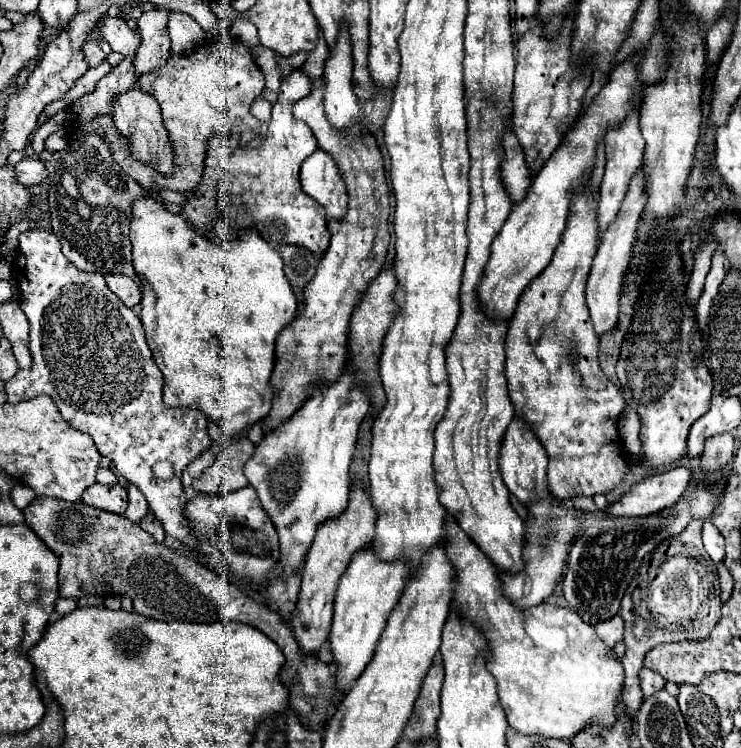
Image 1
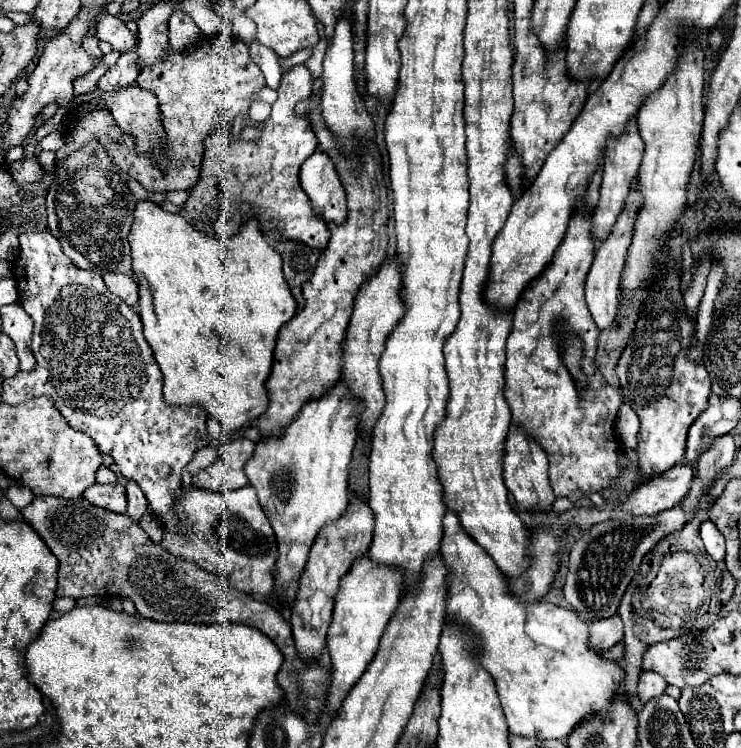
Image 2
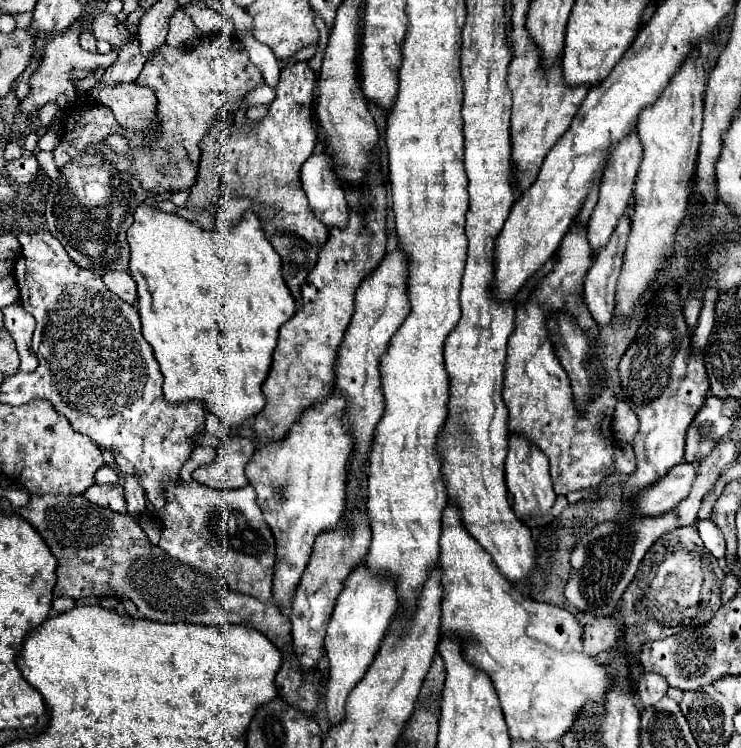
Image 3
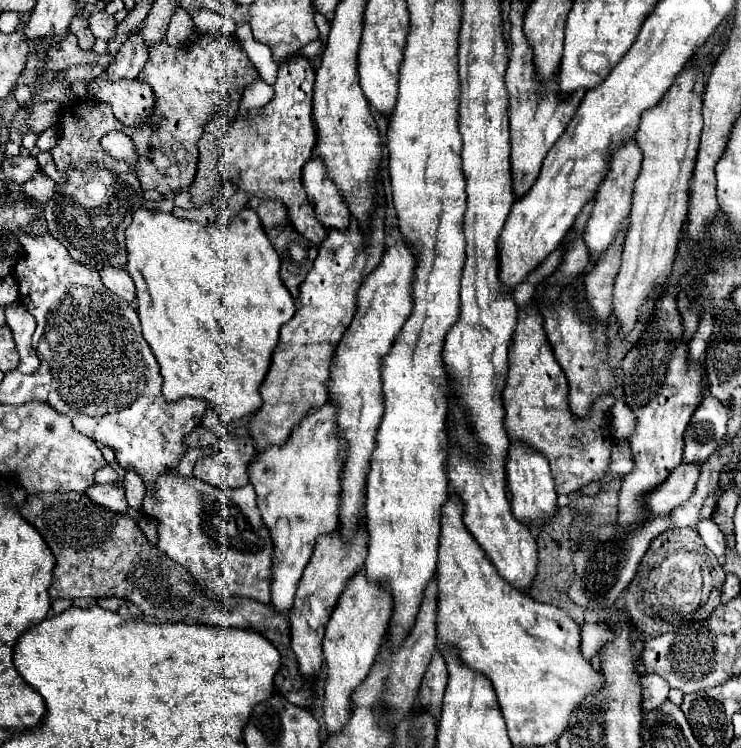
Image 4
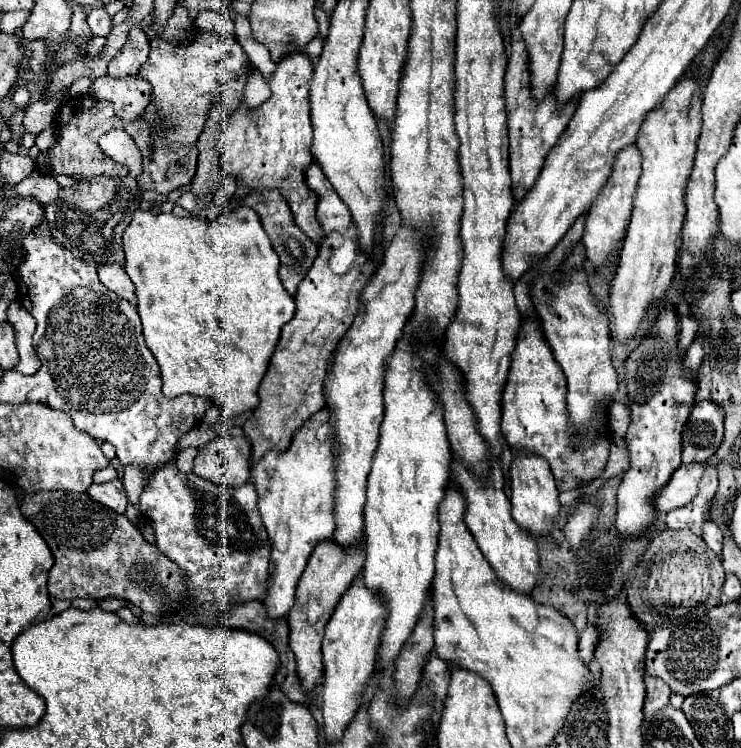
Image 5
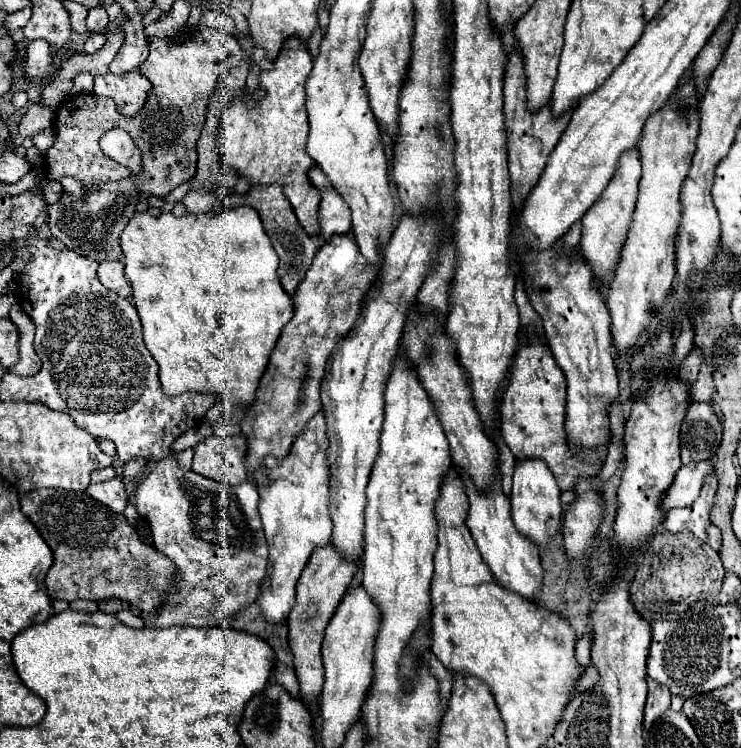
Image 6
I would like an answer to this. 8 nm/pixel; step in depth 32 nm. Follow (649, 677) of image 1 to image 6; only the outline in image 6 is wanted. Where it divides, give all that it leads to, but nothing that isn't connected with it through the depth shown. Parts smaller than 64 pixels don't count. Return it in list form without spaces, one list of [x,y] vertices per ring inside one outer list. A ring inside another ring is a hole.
[[[648,678],[648,698],[646,698],[646,708],[644,708],[644,726],[650,728],[652,722],[664,714],[664,710],[670,708],[670,690],[668,686],[660,686],[656,680]]]

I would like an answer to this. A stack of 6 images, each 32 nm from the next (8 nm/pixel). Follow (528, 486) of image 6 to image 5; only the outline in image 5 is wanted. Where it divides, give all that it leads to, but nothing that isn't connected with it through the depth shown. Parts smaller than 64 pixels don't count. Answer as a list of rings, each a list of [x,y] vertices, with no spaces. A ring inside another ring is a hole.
[[[512,448],[512,464],[510,464],[510,502],[512,502],[512,516],[524,530],[532,532],[534,536],[546,534],[554,526],[554,518],[560,512],[558,502],[558,488],[554,484],[554,476],[550,472],[548,462],[542,456],[520,452]]]

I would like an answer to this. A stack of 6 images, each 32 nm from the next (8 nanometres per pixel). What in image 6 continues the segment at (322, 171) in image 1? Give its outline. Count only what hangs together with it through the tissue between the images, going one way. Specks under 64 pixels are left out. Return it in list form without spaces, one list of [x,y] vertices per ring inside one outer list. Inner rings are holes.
[[[312,166],[308,178],[312,186],[316,186],[322,192],[322,200],[318,206],[318,222],[322,230],[320,238],[328,240],[332,234],[346,234],[352,224],[350,224],[350,210],[344,198],[336,194],[336,188],[328,182],[326,174],[318,166]]]

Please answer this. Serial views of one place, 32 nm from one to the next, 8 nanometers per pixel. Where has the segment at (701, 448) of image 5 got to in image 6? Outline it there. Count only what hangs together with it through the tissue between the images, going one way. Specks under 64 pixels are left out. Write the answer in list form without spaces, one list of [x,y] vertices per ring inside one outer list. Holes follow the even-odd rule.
[[[694,402],[682,424],[682,464],[710,460],[722,440],[722,424],[710,402]]]

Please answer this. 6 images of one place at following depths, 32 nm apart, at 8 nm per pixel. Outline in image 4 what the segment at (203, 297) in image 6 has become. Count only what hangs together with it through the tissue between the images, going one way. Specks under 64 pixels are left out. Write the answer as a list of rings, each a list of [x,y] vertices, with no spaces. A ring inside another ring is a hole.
[[[138,208],[126,230],[126,248],[126,270],[136,284],[142,334],[160,364],[164,398],[168,402],[186,396],[202,398],[220,416],[222,424],[254,414],[262,406],[258,388],[278,344],[278,330],[296,312],[294,298],[280,278],[280,256],[272,248],[258,214],[246,208],[228,230],[220,230],[216,224],[206,228],[174,214]]]

